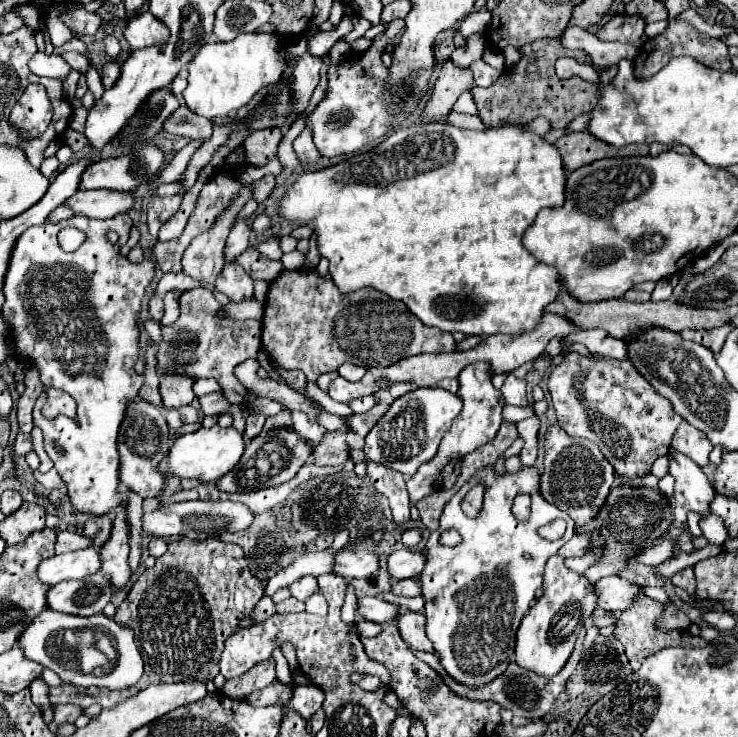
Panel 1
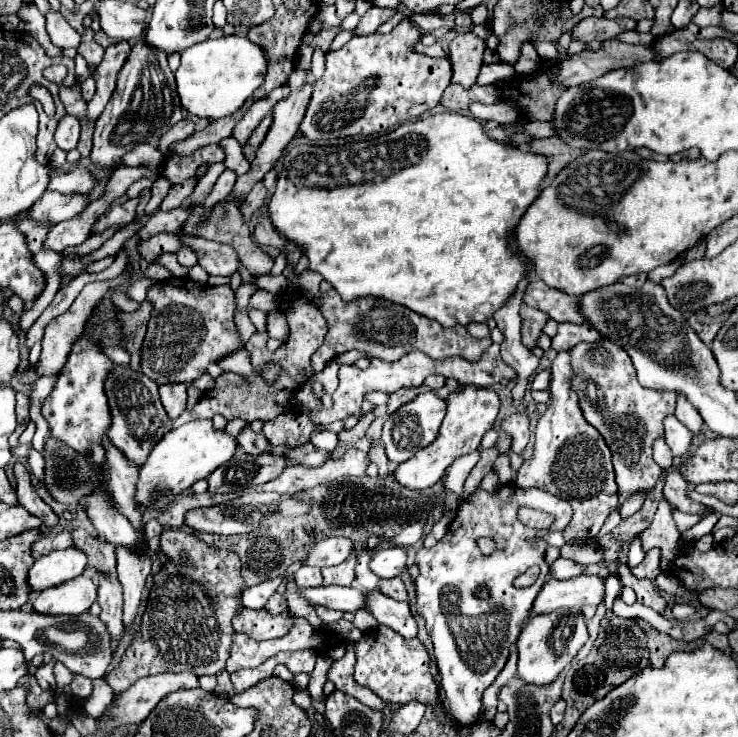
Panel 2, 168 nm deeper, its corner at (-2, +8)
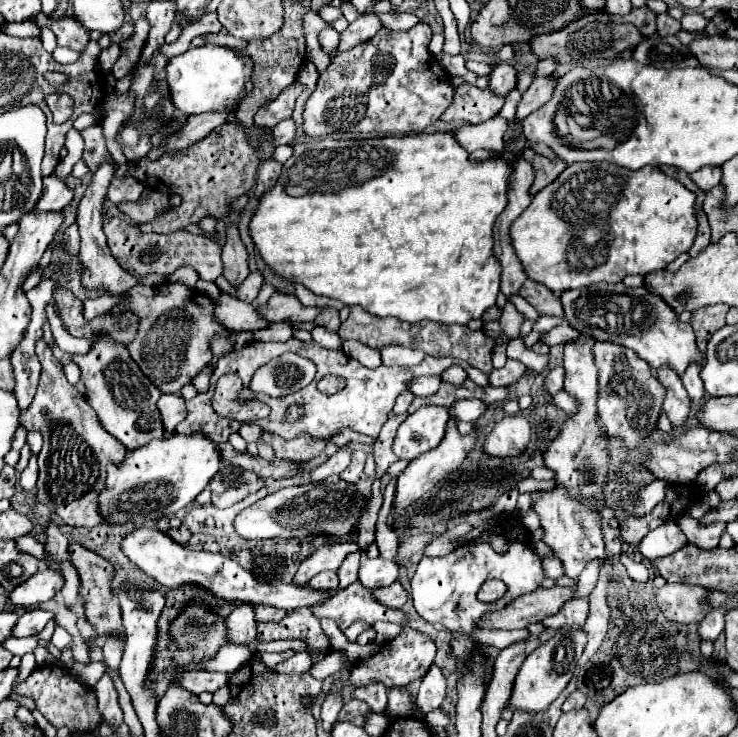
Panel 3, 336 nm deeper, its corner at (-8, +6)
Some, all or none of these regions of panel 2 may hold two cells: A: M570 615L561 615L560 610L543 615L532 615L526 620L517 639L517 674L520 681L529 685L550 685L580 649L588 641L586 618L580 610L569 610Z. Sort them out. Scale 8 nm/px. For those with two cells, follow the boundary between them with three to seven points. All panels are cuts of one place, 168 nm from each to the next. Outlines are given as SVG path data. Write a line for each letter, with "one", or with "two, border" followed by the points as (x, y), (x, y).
A: one

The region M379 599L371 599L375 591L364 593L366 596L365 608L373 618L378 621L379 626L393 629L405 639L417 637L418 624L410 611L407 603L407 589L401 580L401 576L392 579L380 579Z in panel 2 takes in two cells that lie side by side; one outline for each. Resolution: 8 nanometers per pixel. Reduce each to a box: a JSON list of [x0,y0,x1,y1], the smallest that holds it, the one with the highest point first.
[[377,576,407,602],[364,591,418,639]]

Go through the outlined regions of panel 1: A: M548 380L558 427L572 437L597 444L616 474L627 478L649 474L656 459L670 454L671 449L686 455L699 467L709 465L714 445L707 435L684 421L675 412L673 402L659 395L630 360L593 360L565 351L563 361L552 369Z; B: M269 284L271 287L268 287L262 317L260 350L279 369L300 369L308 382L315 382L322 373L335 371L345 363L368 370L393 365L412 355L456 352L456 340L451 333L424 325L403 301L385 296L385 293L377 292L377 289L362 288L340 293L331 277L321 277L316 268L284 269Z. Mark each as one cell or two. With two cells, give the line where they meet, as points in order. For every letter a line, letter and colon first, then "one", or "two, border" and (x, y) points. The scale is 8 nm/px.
A: two, border (683, 421), (672, 435), (669, 445), (671, 448)
B: one

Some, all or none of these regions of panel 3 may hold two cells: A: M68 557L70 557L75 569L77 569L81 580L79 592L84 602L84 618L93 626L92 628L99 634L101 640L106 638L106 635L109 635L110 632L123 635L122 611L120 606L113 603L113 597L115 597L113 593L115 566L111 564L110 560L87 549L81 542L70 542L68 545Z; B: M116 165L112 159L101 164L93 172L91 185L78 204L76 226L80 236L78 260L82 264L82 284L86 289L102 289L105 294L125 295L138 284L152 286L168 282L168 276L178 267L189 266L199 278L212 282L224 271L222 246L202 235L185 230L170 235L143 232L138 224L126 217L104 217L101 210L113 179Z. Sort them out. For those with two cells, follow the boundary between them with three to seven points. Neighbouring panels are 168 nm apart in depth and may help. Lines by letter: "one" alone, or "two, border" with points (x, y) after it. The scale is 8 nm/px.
A: one
B: two, border (105, 217), (102, 223), (105, 242), (119, 265), (139, 277), (150, 272), (168, 275)

